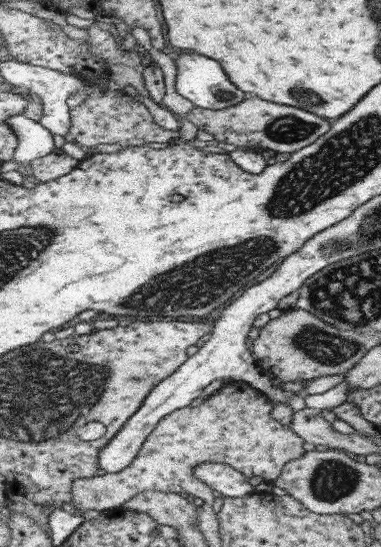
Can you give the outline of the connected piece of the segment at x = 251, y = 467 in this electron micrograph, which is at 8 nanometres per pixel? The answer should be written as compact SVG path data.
M231 381L196 408L189 406L165 417L152 432L140 450L139 456L127 469L118 473L106 473L103 476L79 478L74 481L73 504L80 511L80 515L87 510L108 511L117 507L122 508L124 502L147 490L189 494L199 497L205 503L211 502L212 486L194 475L196 468L204 462L227 463L249 478L261 476L265 481L272 483L282 475L288 462L301 458L307 451L303 448L304 438L290 427L277 422L271 412L273 412L273 401L268 395L254 389L249 383Z

